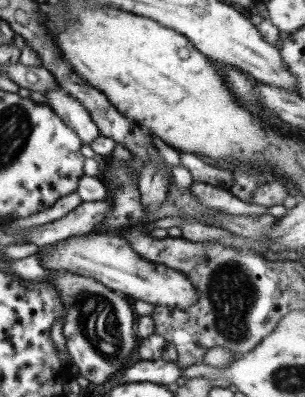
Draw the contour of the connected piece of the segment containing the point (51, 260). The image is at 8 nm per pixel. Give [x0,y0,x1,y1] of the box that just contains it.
[37,232,197,308]

